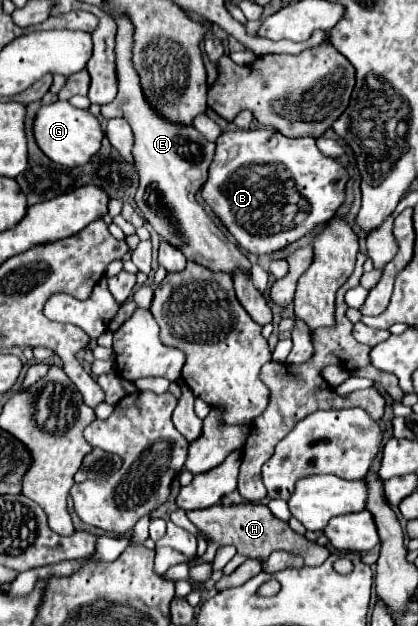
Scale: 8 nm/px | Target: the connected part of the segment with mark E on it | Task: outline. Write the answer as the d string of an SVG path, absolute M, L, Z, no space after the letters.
M121 16L117 18L117 76L119 76L119 94L113 102L101 106L103 118L121 116L129 122L135 136L135 164L141 176L135 202L143 218L153 226L153 230L169 244L179 248L187 260L203 264L209 270L221 270L231 274L237 268L251 272L251 262L231 244L225 234L215 226L207 216L201 204L197 204L195 194L207 180L207 168L213 160L215 144L207 142L193 126L169 124L153 112L153 108L143 98L139 76L131 64L131 34L133 24Z

